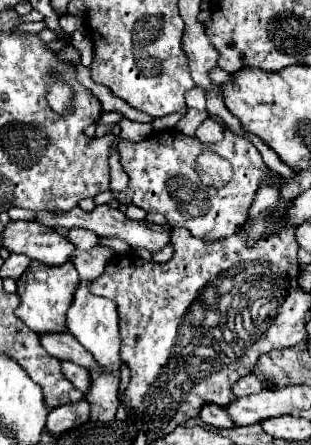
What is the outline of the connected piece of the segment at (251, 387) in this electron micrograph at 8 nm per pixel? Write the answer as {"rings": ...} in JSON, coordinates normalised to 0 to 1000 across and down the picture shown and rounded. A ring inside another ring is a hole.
{"rings":[[[814,840],[768,849],[768,858],[749,863],[749,872],[743,872],[743,881],[749,881],[762,894],[768,894],[768,890],[801,890],[801,885],[839,881],[839,876],[846,876],[846,867],[839,867],[839,858],[826,858],[826,845],[814,845]]]}

